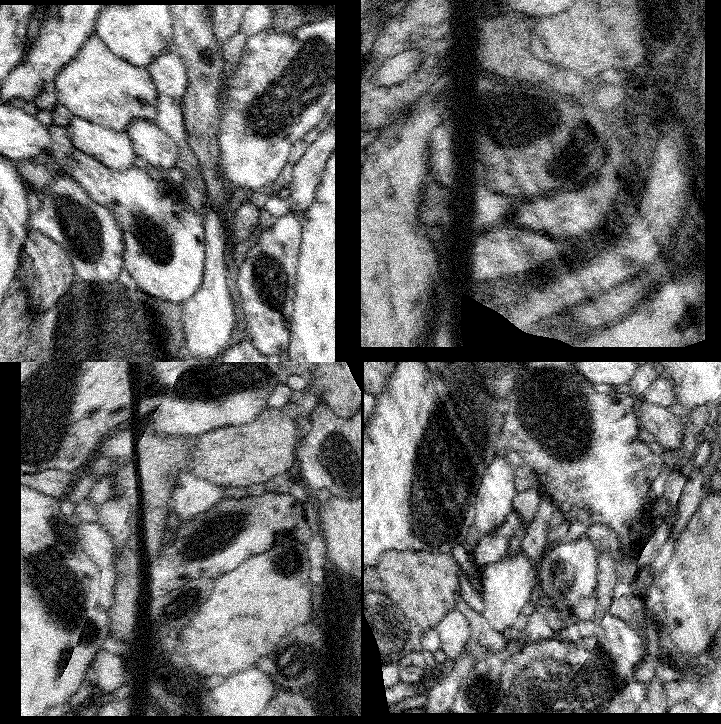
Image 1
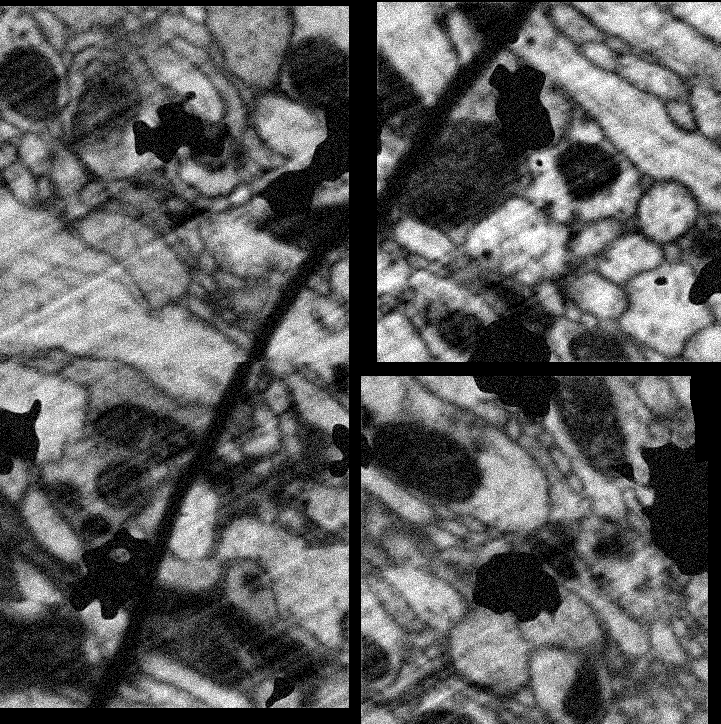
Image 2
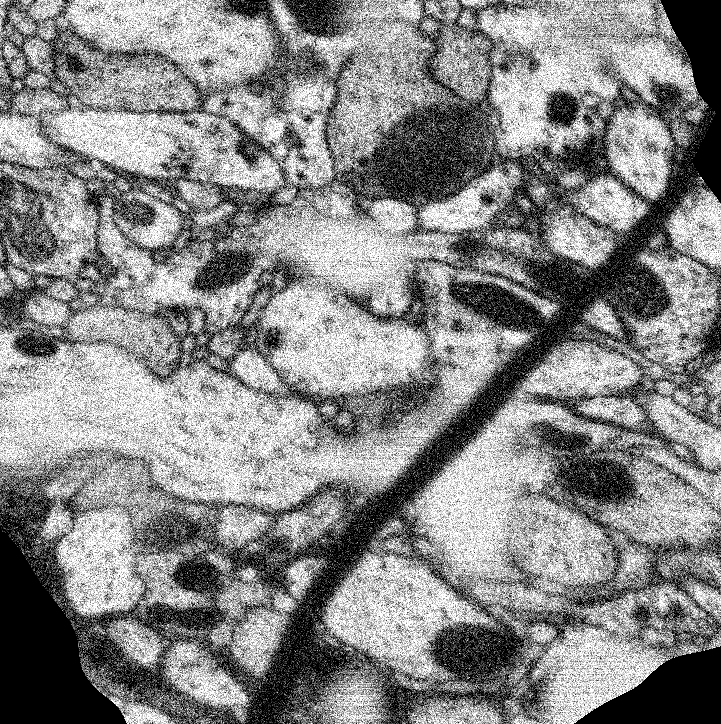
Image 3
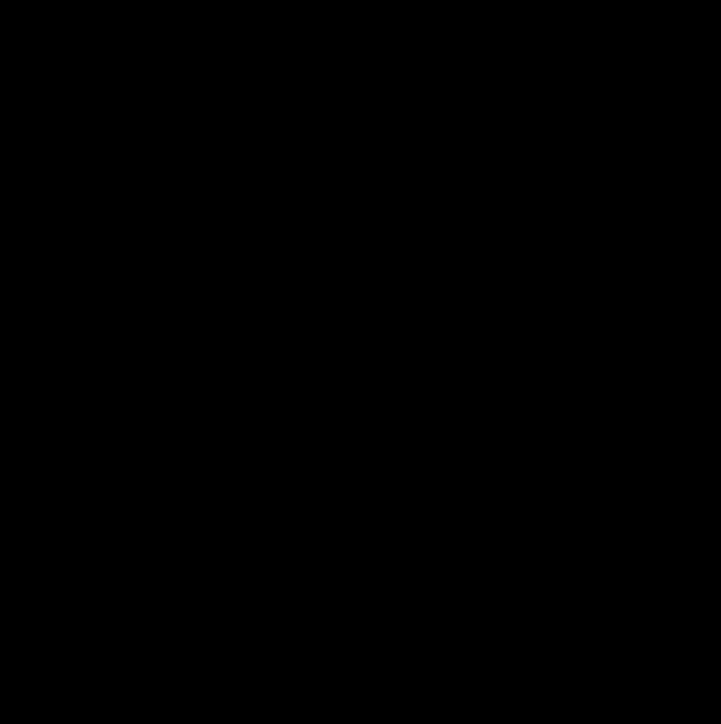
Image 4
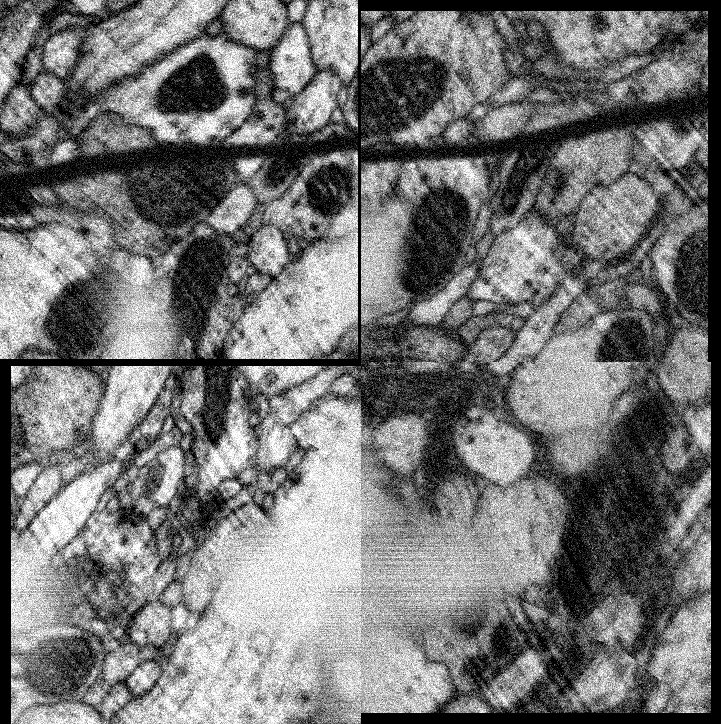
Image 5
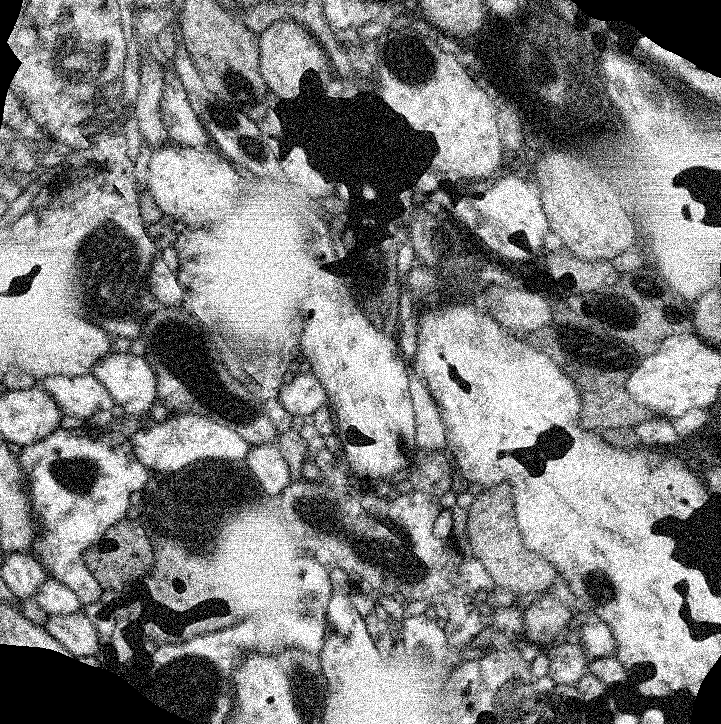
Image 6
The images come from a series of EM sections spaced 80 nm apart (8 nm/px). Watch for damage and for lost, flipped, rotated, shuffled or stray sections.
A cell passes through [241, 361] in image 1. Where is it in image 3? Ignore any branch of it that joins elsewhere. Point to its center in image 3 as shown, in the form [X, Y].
[392, 295]

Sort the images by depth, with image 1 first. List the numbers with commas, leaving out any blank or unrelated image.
1, 2, 5, 6, 3

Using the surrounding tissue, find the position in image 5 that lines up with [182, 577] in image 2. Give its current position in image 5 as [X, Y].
[554, 525]

